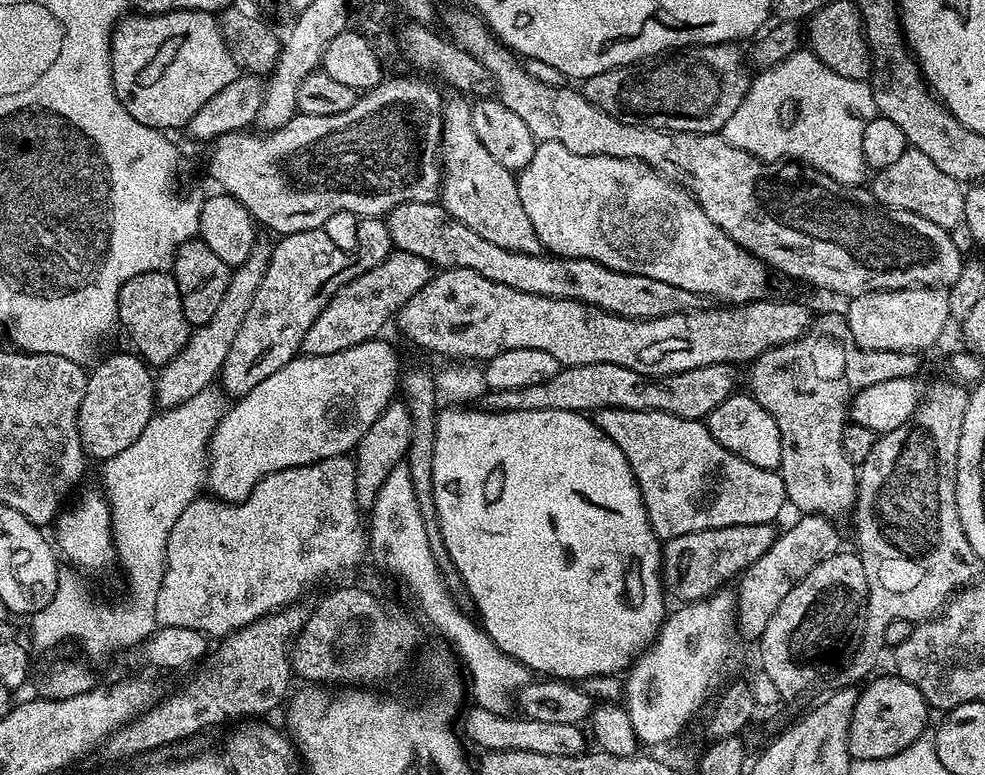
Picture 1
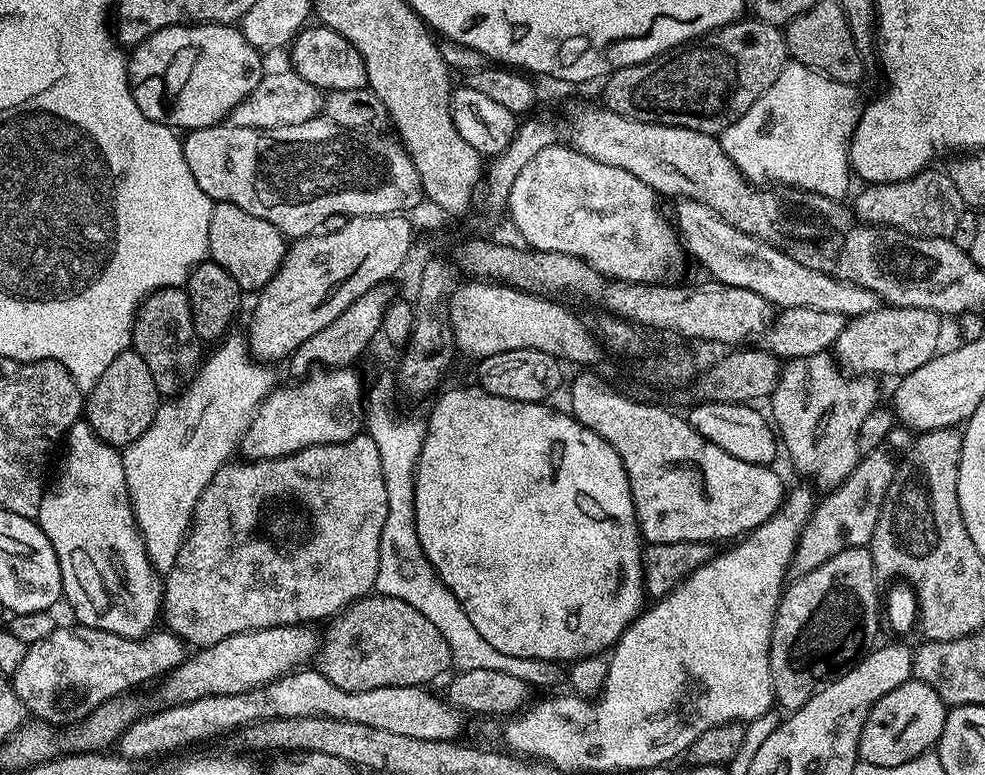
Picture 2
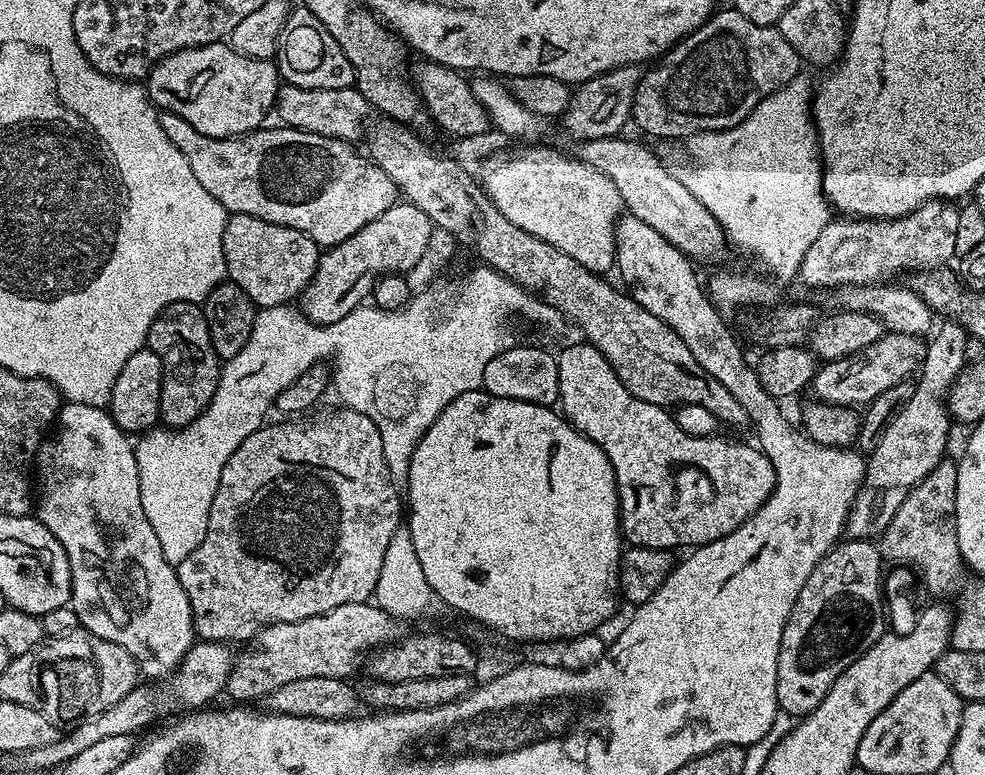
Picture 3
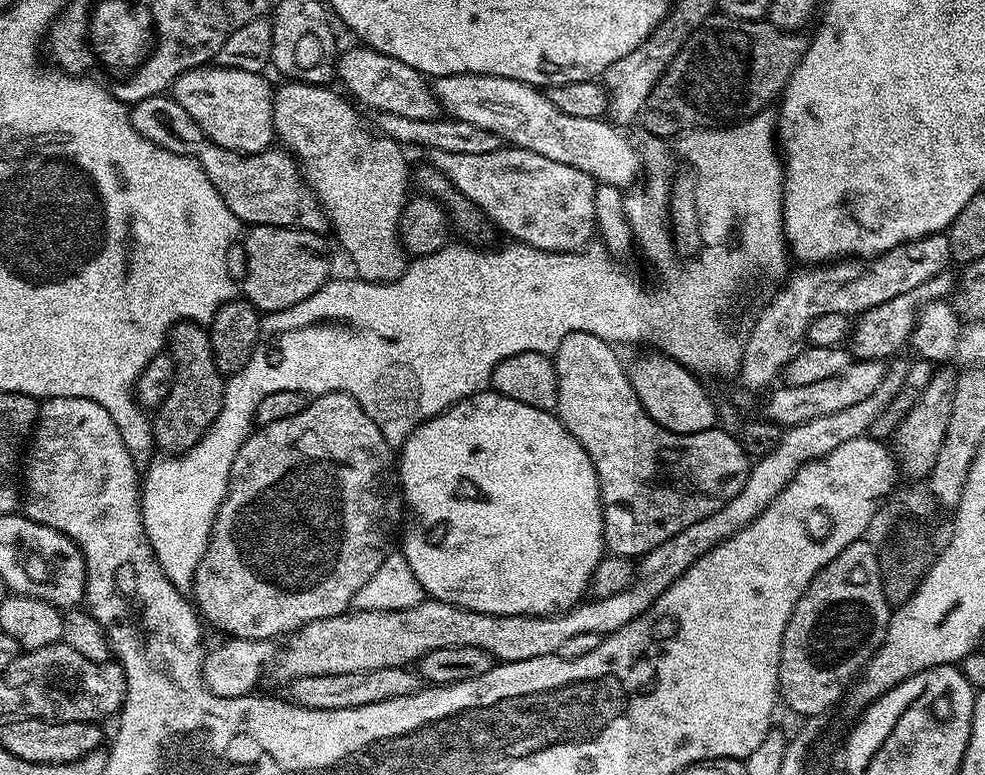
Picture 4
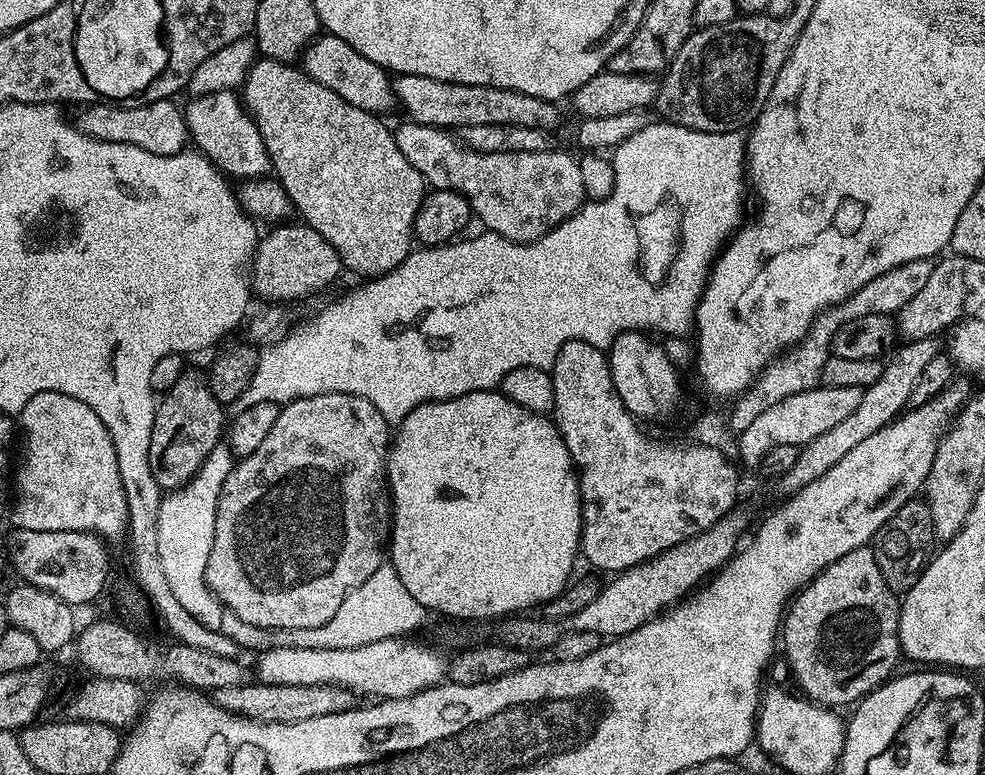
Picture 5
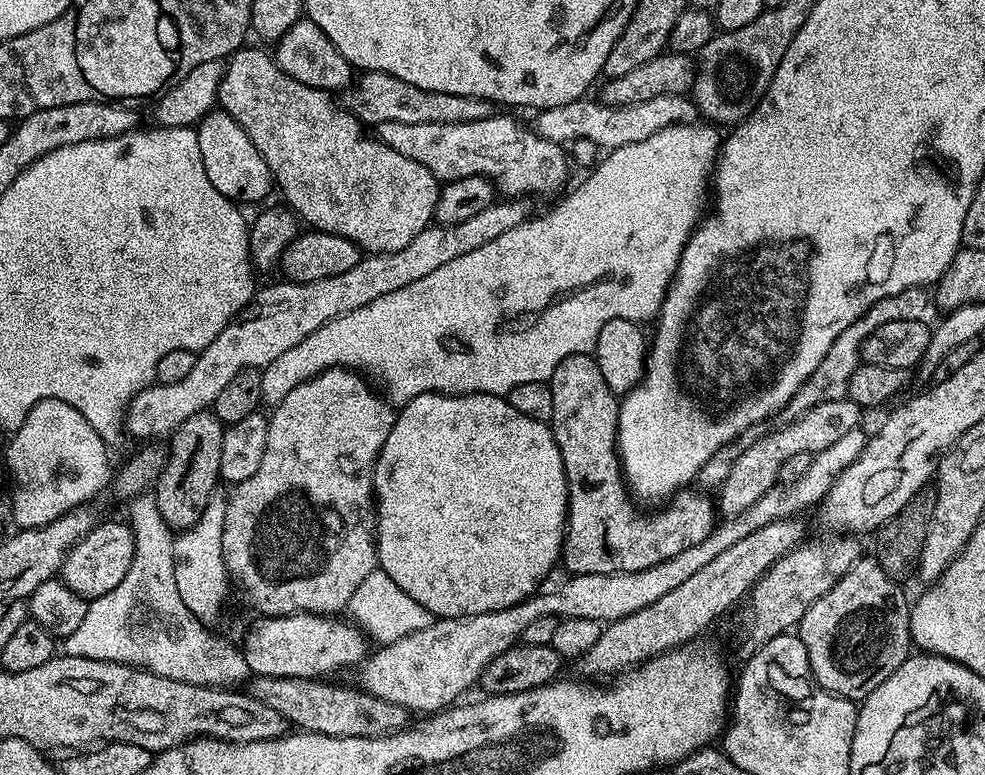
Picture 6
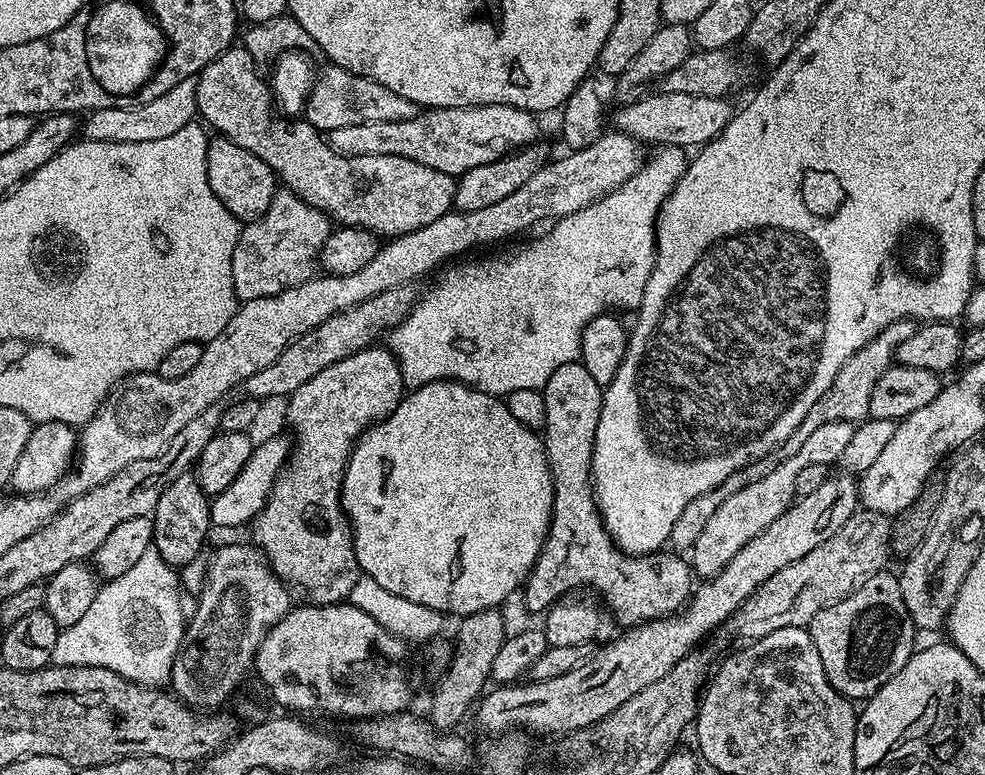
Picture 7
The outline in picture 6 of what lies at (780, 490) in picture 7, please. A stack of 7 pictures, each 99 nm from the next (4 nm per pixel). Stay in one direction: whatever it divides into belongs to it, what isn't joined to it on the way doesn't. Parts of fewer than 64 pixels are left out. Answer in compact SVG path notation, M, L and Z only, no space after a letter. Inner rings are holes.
M845 398L822 402L809 409L804 415L797 416L788 422L792 424L770 433L769 436L762 437L761 440L754 441L745 452L743 449L737 455L726 482L722 482L719 486L719 515L724 518L737 516L742 514L742 510L754 506L754 502L758 502L758 498L762 498L762 494L766 494L766 490L770 490L777 484L779 467L782 466L784 459L807 451L815 454L834 446L834 442L838 442L838 438L850 434L850 430L861 427L860 415L862 415L862 409L853 400Z

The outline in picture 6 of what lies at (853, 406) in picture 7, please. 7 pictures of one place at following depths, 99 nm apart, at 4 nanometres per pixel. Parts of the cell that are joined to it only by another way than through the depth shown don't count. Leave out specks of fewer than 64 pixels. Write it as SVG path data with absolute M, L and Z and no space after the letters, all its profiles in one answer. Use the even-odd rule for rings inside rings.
M923 288L902 290L902 294L882 298L861 320L853 322L837 338L834 346L830 346L830 350L826 354L826 358L822 358L818 370L814 370L814 374L810 379L793 395L786 409L787 415L790 414L789 417L795 418L804 415L809 409L818 406L822 402L845 399L848 394L850 378L854 374L856 367L861 363L860 345L863 344L869 334L874 330L878 330L878 326L882 326L886 322L894 322L895 320L917 320L923 324L931 325L937 319L936 312L938 313L938 308L934 303L933 297Z

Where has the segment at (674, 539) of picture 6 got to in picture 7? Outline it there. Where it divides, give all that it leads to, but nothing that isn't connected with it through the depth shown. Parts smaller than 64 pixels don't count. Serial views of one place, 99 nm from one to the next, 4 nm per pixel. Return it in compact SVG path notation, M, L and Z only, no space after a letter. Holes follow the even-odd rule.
M573 362L558 366L544 383L542 391L546 398L546 426L542 430L542 439L552 475L554 502L552 521L548 534L544 537L544 545L531 574L522 585L525 606L532 612L547 613L553 604L571 593L568 592L571 588L589 584L594 591L601 592L605 602L616 611L617 622L624 624L620 626L644 624L648 620L657 620L679 612L686 603L684 583L690 577L685 561L683 564L678 557L664 556L665 554L629 556L627 552L621 552L612 541L611 534L604 528L604 519L600 517L600 510L596 507L596 497L592 491L592 447L594 434L598 430L598 414L602 410L602 385L594 382L594 377L584 364Z

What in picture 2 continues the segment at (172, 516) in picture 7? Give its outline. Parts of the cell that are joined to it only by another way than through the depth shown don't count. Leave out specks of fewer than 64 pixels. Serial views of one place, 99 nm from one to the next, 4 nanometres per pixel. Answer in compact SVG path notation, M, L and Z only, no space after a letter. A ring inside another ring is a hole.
M183 287L159 288L145 298L136 312L132 327L131 351L137 352L142 362L150 366L150 374L154 374L154 382L161 397L175 397L191 384L202 363L200 348L202 341L194 330L190 298Z

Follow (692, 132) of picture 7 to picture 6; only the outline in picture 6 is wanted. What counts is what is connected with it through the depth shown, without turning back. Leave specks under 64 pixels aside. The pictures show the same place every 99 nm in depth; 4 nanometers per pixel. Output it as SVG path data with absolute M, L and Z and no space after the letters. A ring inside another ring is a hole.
M687 95L649 98L647 102L634 102L634 106L610 106L596 98L585 98L566 102L566 106L550 106L537 111L530 121L533 132L542 140L549 140L561 146L571 146L575 140L594 142L602 150L611 150L618 146L630 146L630 142L642 142L666 126L690 124L697 119L696 105Z

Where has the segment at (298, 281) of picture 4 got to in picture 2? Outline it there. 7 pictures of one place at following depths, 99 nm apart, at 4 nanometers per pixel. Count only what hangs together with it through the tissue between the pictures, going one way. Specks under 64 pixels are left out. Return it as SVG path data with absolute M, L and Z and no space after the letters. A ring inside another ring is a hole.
M230 202L213 203L208 255L211 263L222 266L222 270L226 270L245 293L255 293L268 285L278 274L289 247L289 241L277 228L270 226L266 218L254 218L254 214L246 214L246 210Z

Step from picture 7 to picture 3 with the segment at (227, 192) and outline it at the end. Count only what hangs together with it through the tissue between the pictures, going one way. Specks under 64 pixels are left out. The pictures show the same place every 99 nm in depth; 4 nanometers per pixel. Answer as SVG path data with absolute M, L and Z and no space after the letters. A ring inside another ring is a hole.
M221 42L178 50L162 58L157 64L152 65L152 70L146 77L146 87L148 97L152 99L157 109L178 114L178 118L190 122L190 126L194 126L198 134L206 134L224 140L227 136L244 136L248 132L255 132L265 123L264 115L271 108L273 111L280 94L282 81L272 60L255 60L234 50L231 43Z

